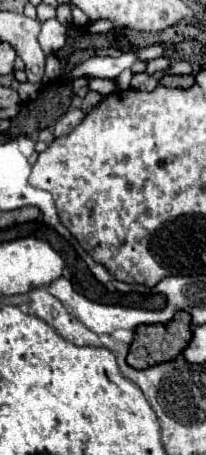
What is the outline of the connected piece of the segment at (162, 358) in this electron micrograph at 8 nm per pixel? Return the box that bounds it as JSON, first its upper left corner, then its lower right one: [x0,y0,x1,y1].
[128,311,190,369]

